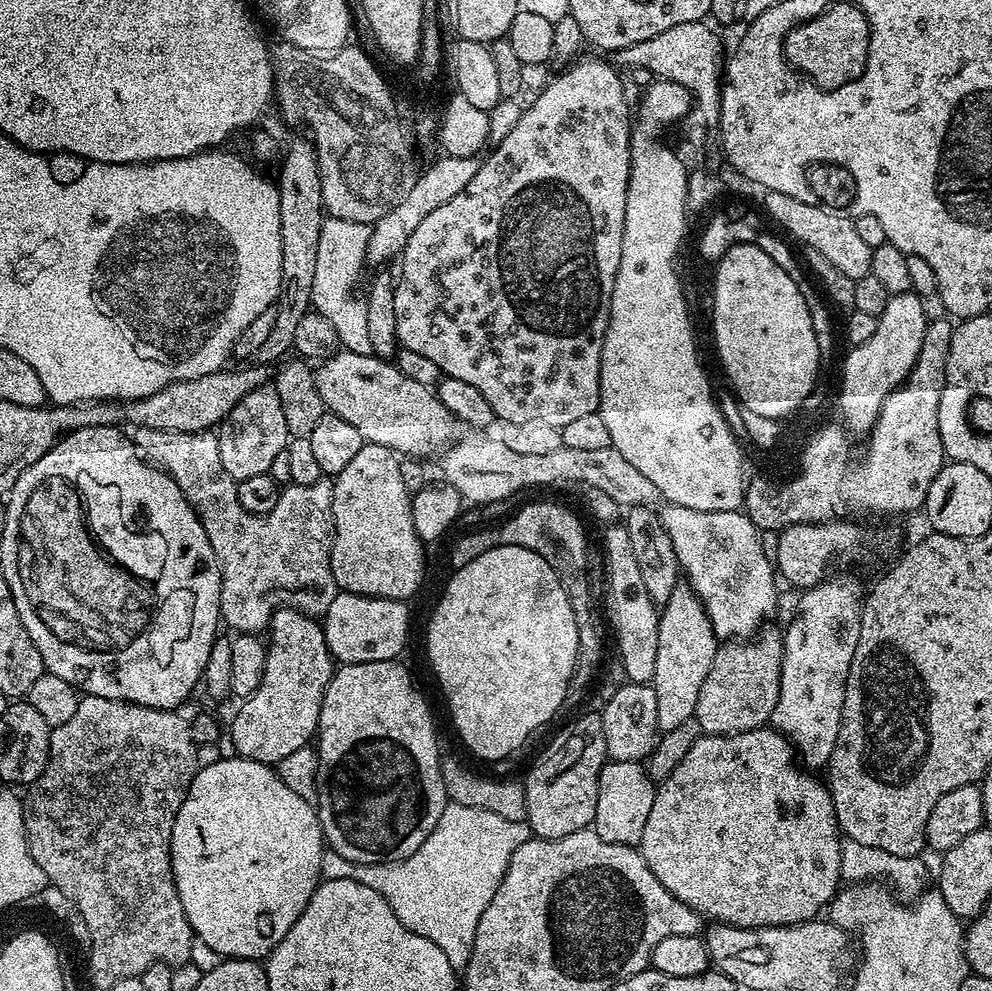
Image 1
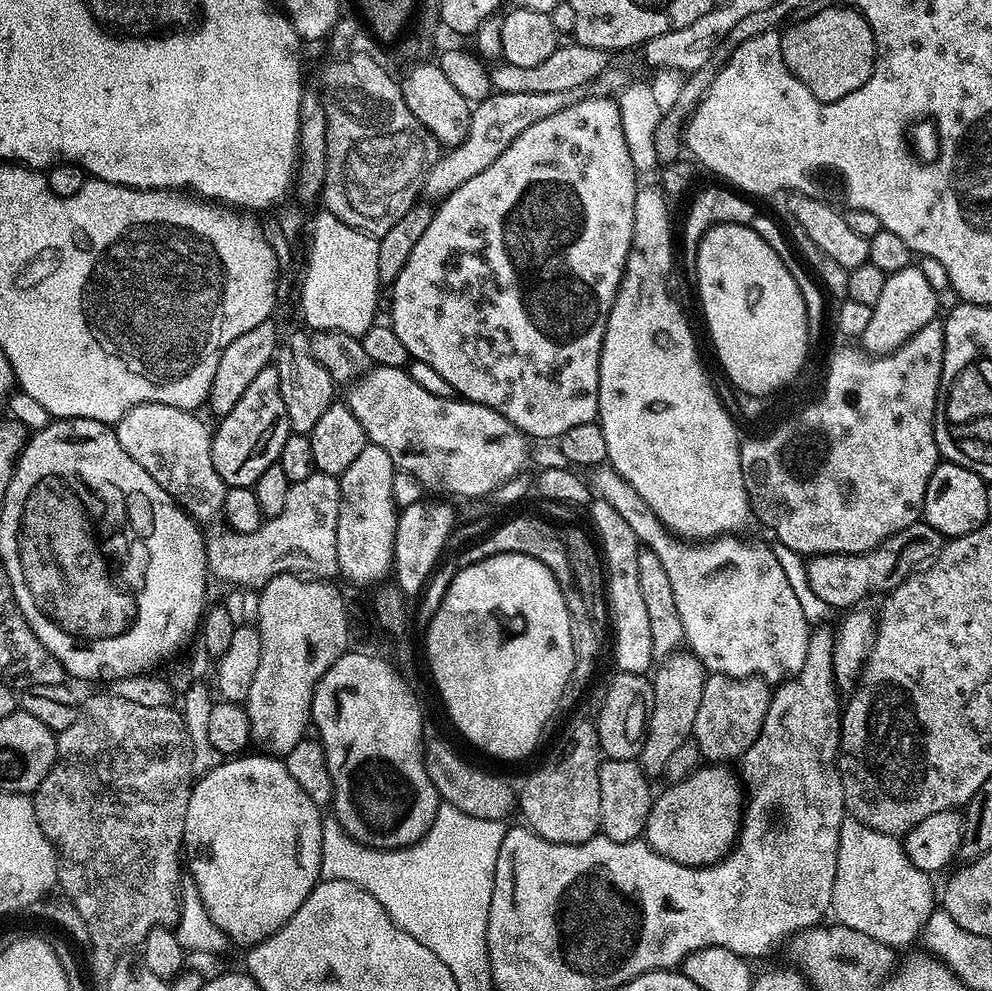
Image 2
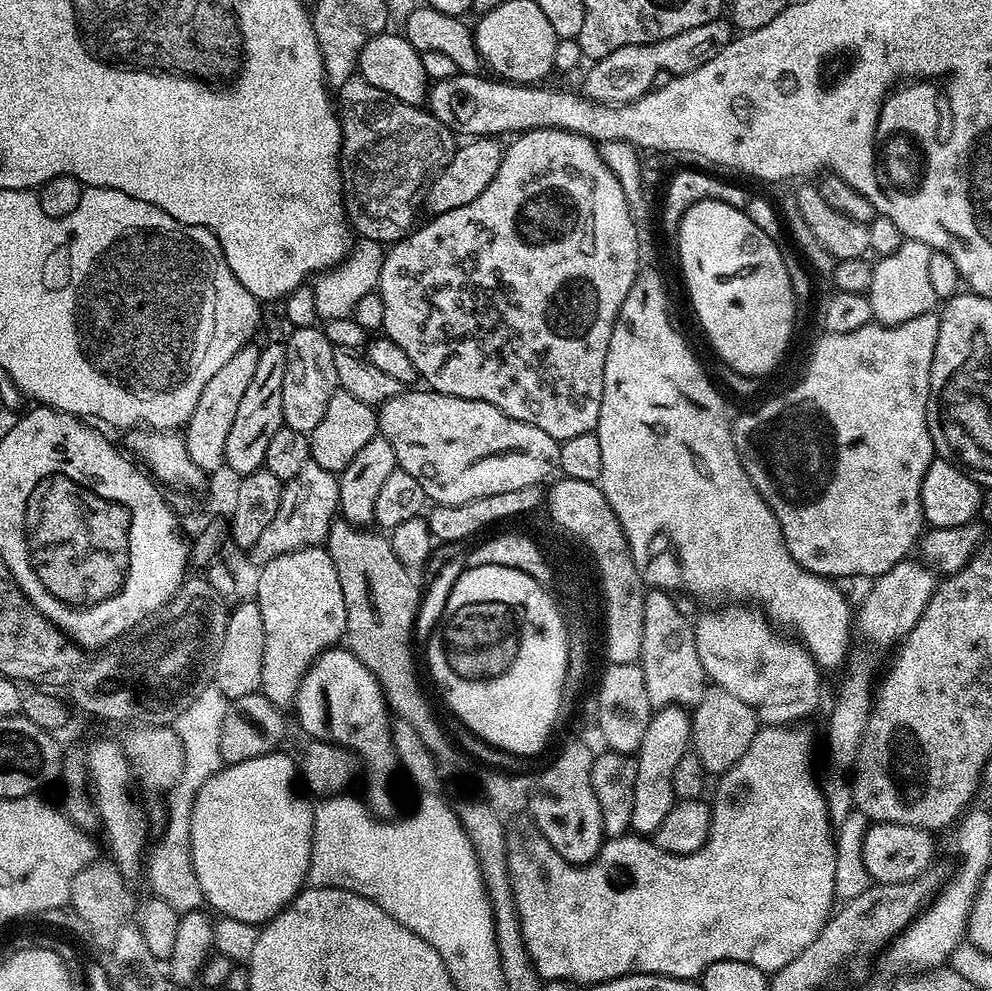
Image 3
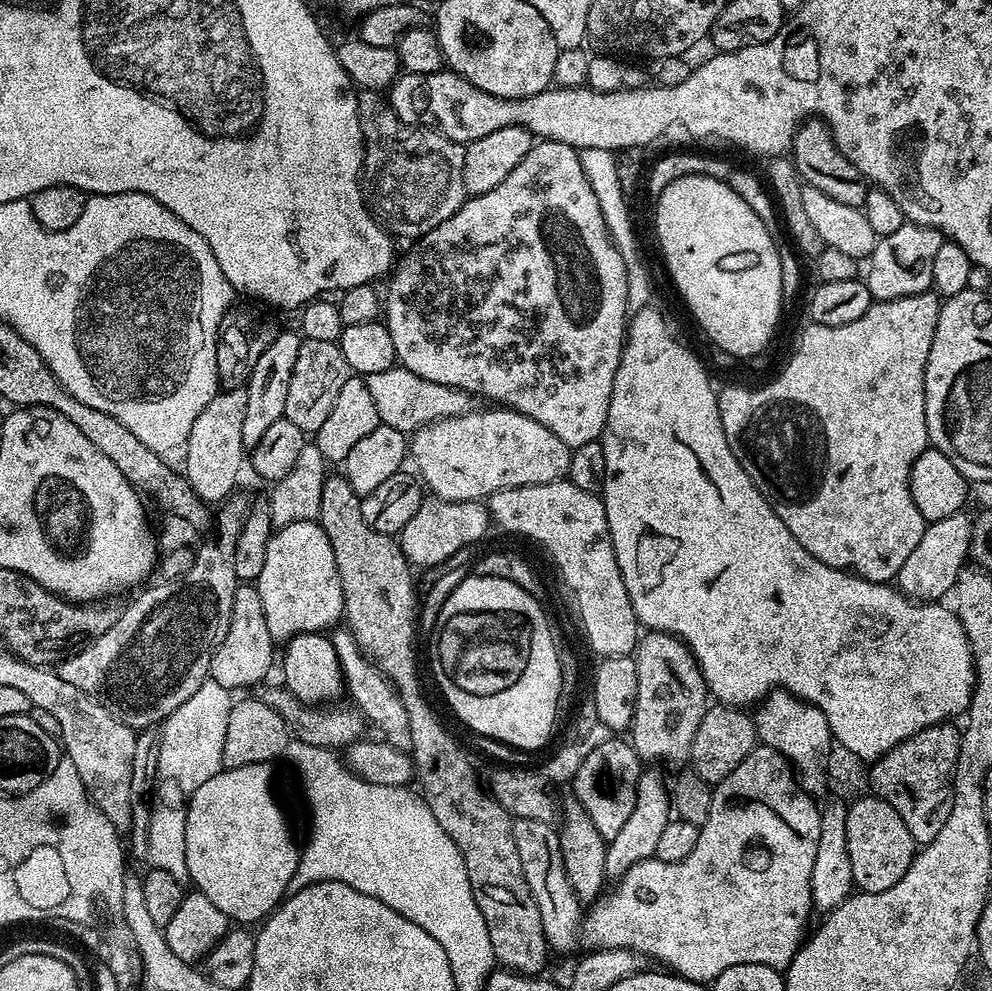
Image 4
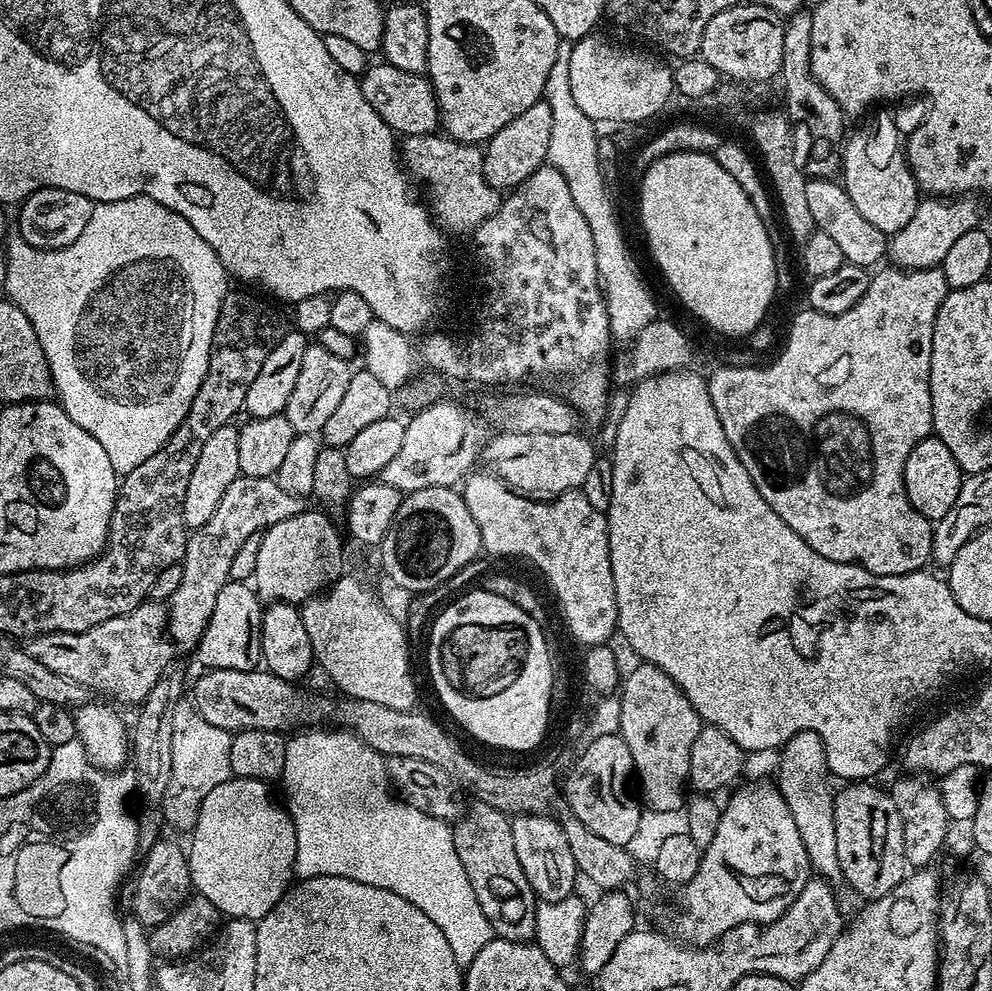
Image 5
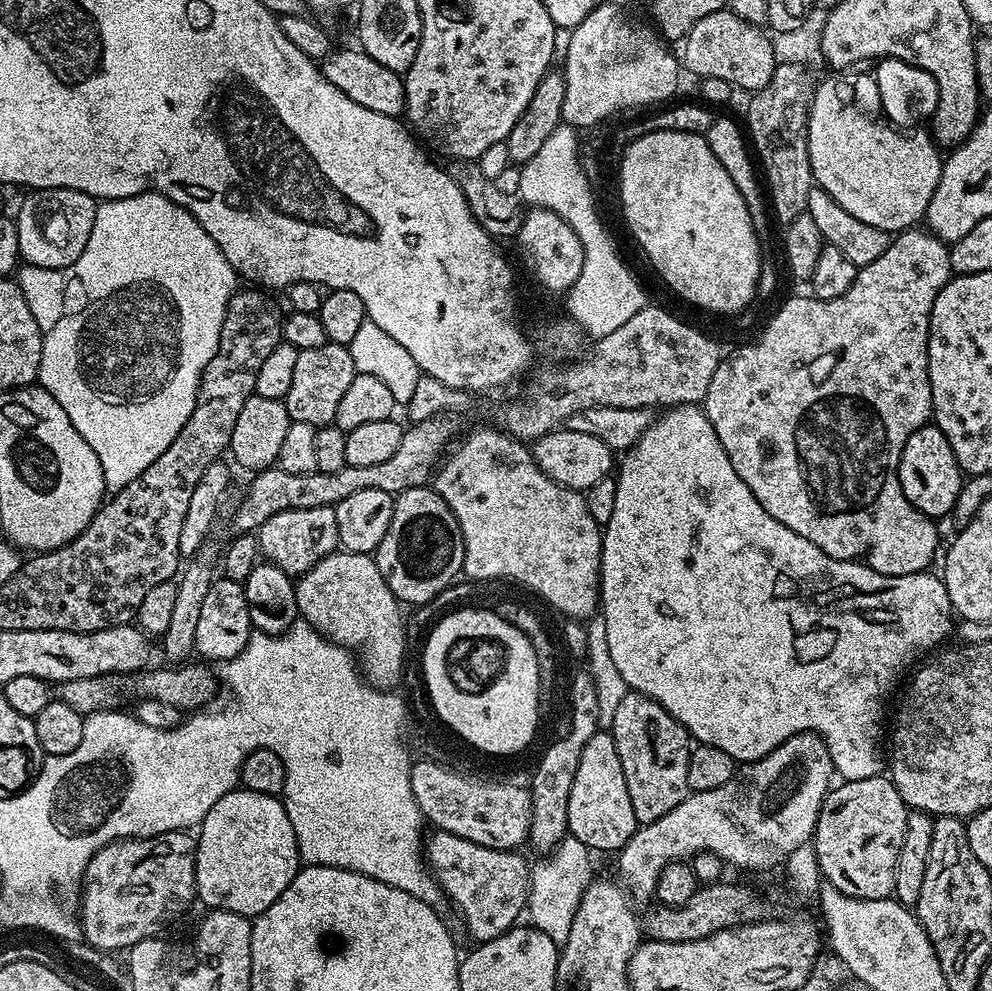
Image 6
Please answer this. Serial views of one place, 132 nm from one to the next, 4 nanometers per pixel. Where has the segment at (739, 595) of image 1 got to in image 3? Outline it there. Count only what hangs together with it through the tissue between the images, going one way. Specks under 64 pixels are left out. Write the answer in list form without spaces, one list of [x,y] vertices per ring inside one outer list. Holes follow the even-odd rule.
[[[736,602],[724,607],[729,608],[704,612],[694,620],[698,658],[702,658],[705,677],[715,687],[746,702],[755,710],[761,725],[792,726],[804,722],[820,704],[822,669],[816,659],[799,640],[779,636],[784,634],[777,631],[763,611]]]

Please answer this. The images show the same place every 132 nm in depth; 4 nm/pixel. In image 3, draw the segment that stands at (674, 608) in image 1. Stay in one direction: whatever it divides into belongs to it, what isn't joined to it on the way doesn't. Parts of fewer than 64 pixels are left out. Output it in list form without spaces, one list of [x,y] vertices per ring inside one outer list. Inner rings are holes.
[[[679,706],[658,708],[653,711],[650,726],[642,737],[642,746],[636,761],[634,774],[634,814],[630,814],[631,831],[645,838],[651,837],[662,826],[666,814],[677,803],[674,794],[674,769],[678,761],[690,750],[692,717]]]

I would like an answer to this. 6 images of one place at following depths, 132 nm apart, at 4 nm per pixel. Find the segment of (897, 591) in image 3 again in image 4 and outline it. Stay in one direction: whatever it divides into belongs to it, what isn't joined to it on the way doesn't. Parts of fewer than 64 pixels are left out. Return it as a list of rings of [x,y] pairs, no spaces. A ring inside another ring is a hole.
[[[964,510],[955,512],[950,518],[933,520],[925,527],[922,542],[910,550],[910,558],[902,562],[902,570],[898,570],[894,581],[905,596],[921,602],[940,602],[947,592],[949,595],[955,589],[958,574],[969,559],[968,547],[972,541],[973,517],[966,513]]]

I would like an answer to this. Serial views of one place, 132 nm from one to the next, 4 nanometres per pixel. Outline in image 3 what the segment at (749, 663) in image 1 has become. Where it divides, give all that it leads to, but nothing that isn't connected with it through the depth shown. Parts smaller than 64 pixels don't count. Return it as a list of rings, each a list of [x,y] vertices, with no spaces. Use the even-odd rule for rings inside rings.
[[[715,686],[705,687],[702,698],[691,709],[692,717],[692,738],[690,741],[691,751],[702,762],[705,773],[723,774],[746,754],[750,742],[754,742],[758,731],[758,721],[756,712],[746,702],[741,702],[739,698],[734,698],[726,690]]]

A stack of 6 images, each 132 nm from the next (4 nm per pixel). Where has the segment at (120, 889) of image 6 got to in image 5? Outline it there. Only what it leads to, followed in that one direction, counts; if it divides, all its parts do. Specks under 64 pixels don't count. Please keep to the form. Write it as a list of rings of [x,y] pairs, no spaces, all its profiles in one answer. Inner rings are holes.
[[[160,838],[151,849],[143,853],[138,867],[131,873],[131,880],[132,893],[128,896],[128,904],[132,907],[130,912],[145,926],[166,922],[166,918],[175,914],[193,891],[185,849],[171,844],[166,838]]]

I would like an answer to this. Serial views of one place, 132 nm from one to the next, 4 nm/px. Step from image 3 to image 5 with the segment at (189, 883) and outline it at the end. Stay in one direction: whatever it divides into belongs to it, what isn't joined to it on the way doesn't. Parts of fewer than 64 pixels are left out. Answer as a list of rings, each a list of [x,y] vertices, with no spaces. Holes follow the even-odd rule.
[[[178,702],[172,711],[174,722],[174,735],[172,748],[170,749],[170,782],[164,795],[162,816],[184,834],[191,833],[192,827],[198,822],[198,810],[202,810],[202,798],[214,790],[214,786],[222,786],[222,782],[233,779],[232,767],[230,766],[230,746],[232,745],[233,733],[222,730],[218,726],[210,726],[202,714],[198,714],[191,703]]]

